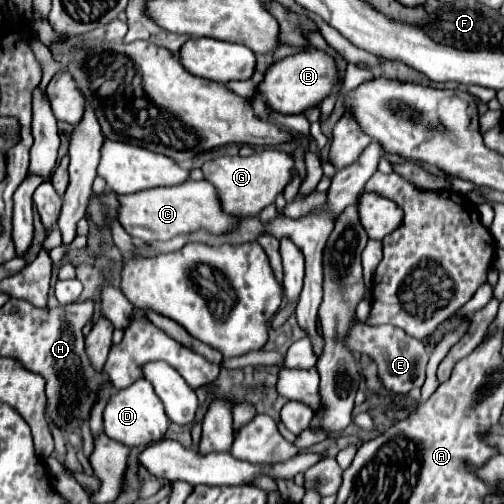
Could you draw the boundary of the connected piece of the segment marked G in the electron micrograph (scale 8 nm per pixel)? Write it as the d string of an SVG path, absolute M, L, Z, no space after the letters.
M265 149L263 153L255 153L251 157L217 157L211 161L205 161L201 165L201 171L207 181L211 181L217 189L219 203L223 213L231 217L249 217L249 215L259 215L259 211L275 201L275 197L285 189L285 185L291 179L291 169L293 169L293 159L291 155L275 149Z

